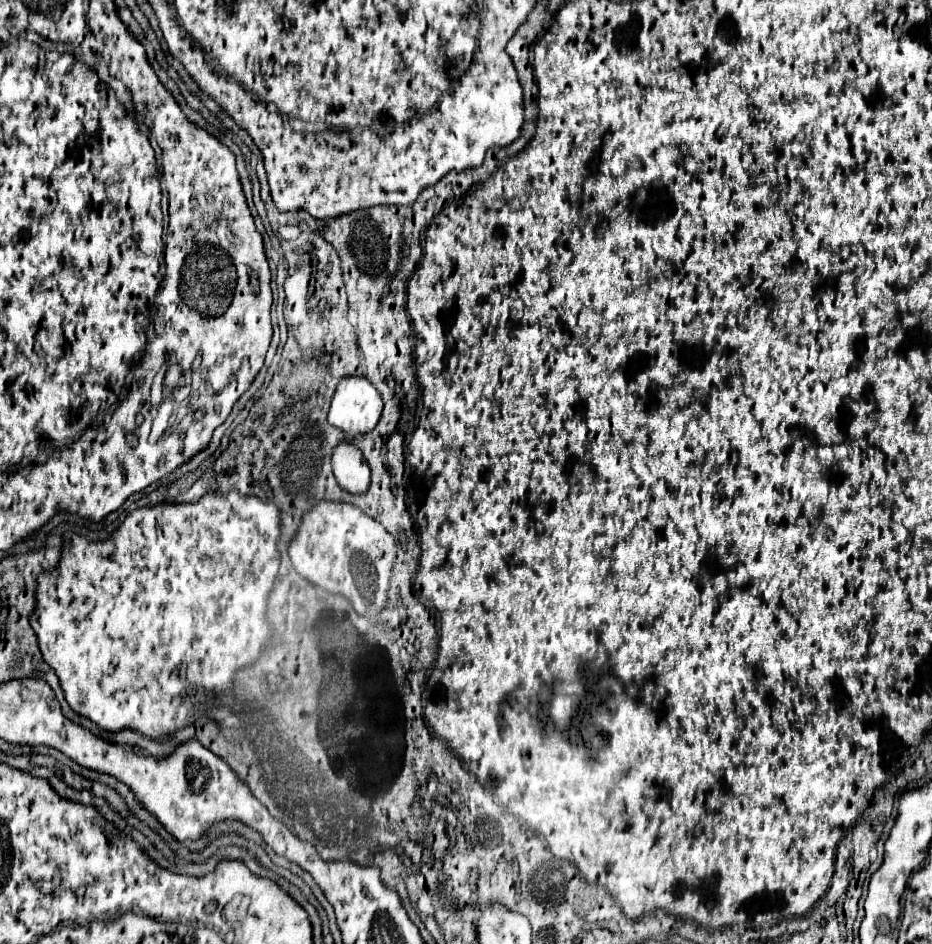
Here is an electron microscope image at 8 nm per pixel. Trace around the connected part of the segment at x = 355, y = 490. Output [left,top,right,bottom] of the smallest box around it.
[332,442,370,494]

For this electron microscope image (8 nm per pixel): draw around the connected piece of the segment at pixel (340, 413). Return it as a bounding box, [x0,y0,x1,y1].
[328,376,382,436]

